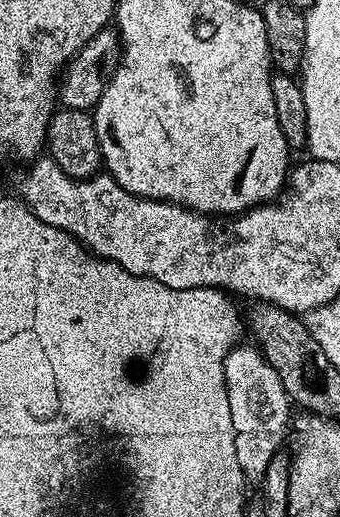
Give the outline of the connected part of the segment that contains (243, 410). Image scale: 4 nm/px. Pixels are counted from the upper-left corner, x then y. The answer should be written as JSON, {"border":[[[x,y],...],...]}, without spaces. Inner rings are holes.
{"border":[[[246,342],[240,343],[223,360],[223,385],[227,388],[229,398],[237,462],[248,481],[259,482],[264,479],[274,456],[284,447],[293,420],[293,403],[273,366],[258,347],[250,346]]]}

